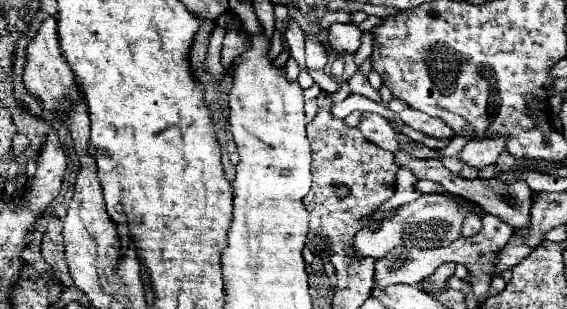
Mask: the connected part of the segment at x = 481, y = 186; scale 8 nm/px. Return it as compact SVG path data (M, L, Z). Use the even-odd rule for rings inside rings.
M399 150L395 154L395 160L397 160L399 166L409 166L419 180L427 178L427 180L439 182L447 192L451 192L455 196L461 196L461 198L467 198L473 204L481 206L485 214L497 216L499 220L503 220L505 224L509 224L513 228L513 232L525 230L529 226L529 218L531 218L529 210L531 210L533 192L531 192L531 188L523 180L515 180L515 182L505 182L505 180L499 180L499 178L493 178L493 180L477 180L477 178L475 180L465 180L465 178L459 178L459 176L451 174L441 164L441 160L417 160L417 158L411 158L409 154L405 154L403 150Z

